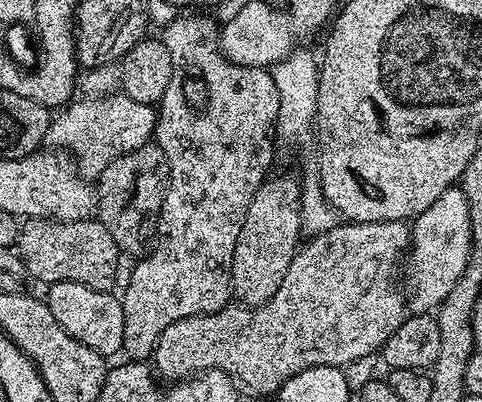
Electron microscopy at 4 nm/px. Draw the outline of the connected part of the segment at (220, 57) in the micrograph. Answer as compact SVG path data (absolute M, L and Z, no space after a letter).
M179 17L164 27L161 40L165 47L169 47L169 59L173 59L173 75L169 78L169 87L165 95L158 103L155 119L154 144L160 145L165 151L165 159L169 159L169 179L163 206L159 212L159 228L157 240L153 248L146 255L140 256L127 281L127 286L121 292L123 302L123 314L125 315L125 335L123 336L122 352L128 353L130 360L135 363L143 363L155 352L155 344L159 336L173 323L177 323L186 317L200 317L202 313L216 313L219 309L226 309L233 297L231 288L231 268L233 267L233 247L237 247L237 235L241 235L241 223L245 223L245 215L249 211L249 203L253 203L253 195L263 186L272 172L271 160L275 157L275 124L277 123L277 83L273 81L272 70L261 67L245 67L233 63L221 51L219 46L220 26L214 25L207 17Z

